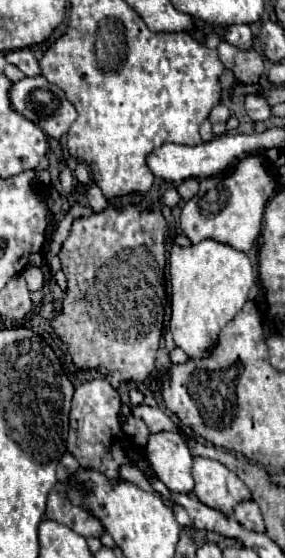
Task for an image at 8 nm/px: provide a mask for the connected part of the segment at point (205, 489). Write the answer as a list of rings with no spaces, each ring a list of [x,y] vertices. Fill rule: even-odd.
[[[195,456],[191,476],[195,480],[193,494],[209,508],[227,516],[233,514],[233,508],[239,502],[251,498],[247,486],[237,478],[237,474],[217,460]]]

